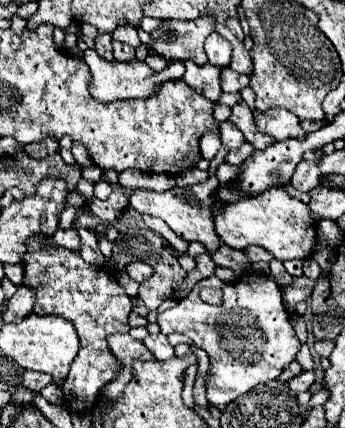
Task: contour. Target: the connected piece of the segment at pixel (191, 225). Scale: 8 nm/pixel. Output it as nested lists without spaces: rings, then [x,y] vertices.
[[[225,149],[219,151],[219,155],[213,159],[213,171],[209,175],[209,179],[197,183],[197,185],[191,185],[191,187],[175,187],[175,189],[169,189],[169,191],[163,191],[163,193],[157,193],[157,191],[133,191],[133,195],[129,197],[129,203],[135,211],[139,213],[149,213],[153,217],[159,217],[163,219],[175,235],[179,235],[181,239],[185,241],[199,241],[207,247],[207,253],[213,255],[219,247],[221,247],[221,241],[215,233],[215,227],[213,227],[213,211],[211,211],[211,193],[215,191],[215,187],[219,185],[217,177],[215,177],[215,171],[217,167],[225,161]]]

